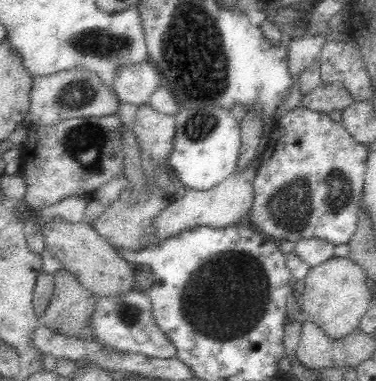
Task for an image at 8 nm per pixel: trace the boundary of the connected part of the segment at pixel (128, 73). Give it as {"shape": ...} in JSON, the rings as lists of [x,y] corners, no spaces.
{"shape":[[[150,61],[120,68],[115,83],[118,100],[137,108],[150,106],[150,97],[165,84],[160,71]]]}

